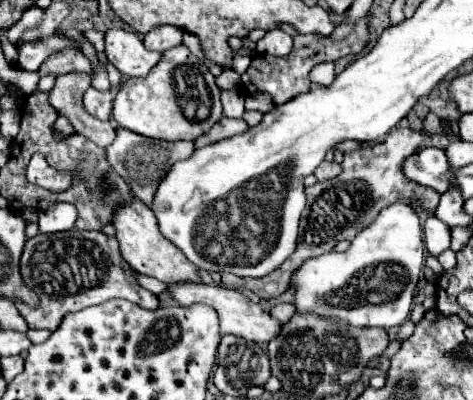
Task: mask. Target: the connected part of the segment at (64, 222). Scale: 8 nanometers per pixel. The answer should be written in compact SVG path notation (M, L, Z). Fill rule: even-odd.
M54 203L46 211L40 213L40 233L56 233L56 231L68 231L74 227L76 221L76 209L70 203Z

